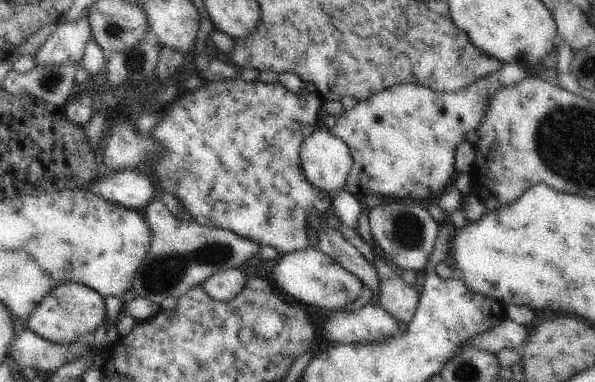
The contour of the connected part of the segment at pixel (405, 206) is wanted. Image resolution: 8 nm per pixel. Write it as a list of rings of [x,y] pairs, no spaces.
[[[409,198],[403,200],[385,200],[369,211],[369,225],[373,236],[373,245],[394,268],[413,270],[415,273],[430,267],[431,254],[439,236],[439,224],[431,215],[428,204],[415,202]]]

